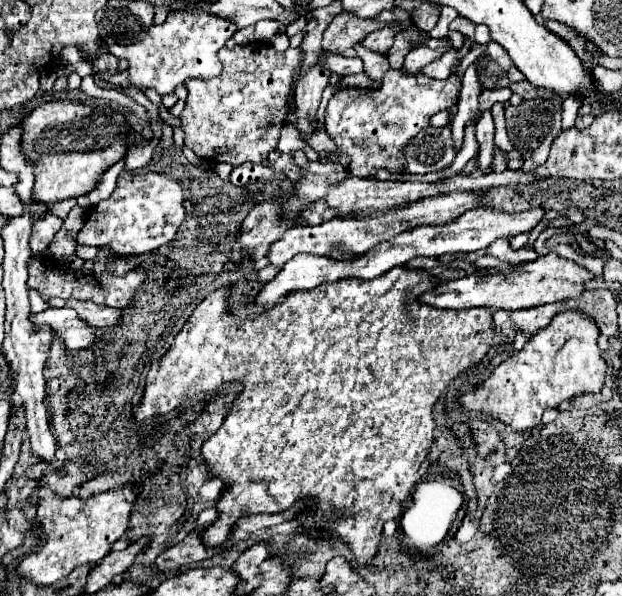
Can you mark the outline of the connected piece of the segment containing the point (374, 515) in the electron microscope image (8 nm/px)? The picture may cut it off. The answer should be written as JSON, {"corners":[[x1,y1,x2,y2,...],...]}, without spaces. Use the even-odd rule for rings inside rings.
{"corners":[[397,266,397,270,389,270,389,274,383,274,381,278,375,280,359,280,359,278,341,278,337,282,325,282,313,290,299,290,293,292,289,296,285,296,285,300,279,306,273,306,269,310,265,310,259,316,253,318,239,318,235,314,229,312,227,306,227,298,229,298,229,288,219,288,215,292,211,292,189,316,189,320,185,322,185,326,181,328,181,332,175,336,173,346,169,348,169,352,155,360,149,368,147,374,147,386,145,386,145,396,143,402,139,406,135,406,133,414,135,420,145,420,157,414,167,414,169,410,177,408,185,398,191,398,195,394,205,394,205,392,221,392,229,382,245,382,245,390,239,394,239,398,233,402,227,418,223,420,223,426,219,428,217,434,213,434,201,448,201,454,209,466,209,470,213,472,213,476,221,478,227,484,227,492,219,498,217,502,217,510,219,510,219,520,213,522,205,532,203,532,203,542,205,546,219,546,225,544,225,540,231,534,233,524,241,518,241,516,251,516,251,514,261,514,261,512,283,512,287,508,291,508,295,502,305,500,305,498,315,498,315,512,301,512,297,516,299,522,303,522,305,530,311,534,311,538,339,538,343,542,347,542,357,558,359,564,369,562,375,552,377,552,377,544,381,542,381,534,383,534,383,524,387,520,399,518,403,512,403,504,405,500,411,496,415,484,421,480,421,476,427,472,429,468,429,448,433,444,433,430,435,430,435,420,431,416,433,406,437,402,437,398,441,396,441,392,449,386,449,382,453,378,457,378,465,368,469,370,471,366,475,366,477,362,481,362,481,358,489,352,489,348,495,344,495,328,493,328,493,312,489,308,473,308,473,310,439,310,427,304,419,302,419,296,429,292,431,288,435,288,435,280,427,270,413,270,407,266],[309,522,315,522,313,526,309,526]]}

